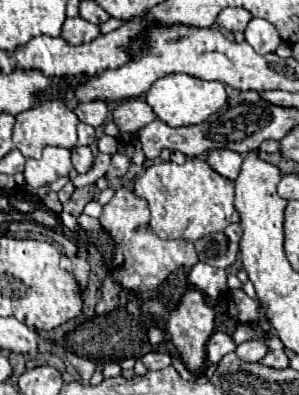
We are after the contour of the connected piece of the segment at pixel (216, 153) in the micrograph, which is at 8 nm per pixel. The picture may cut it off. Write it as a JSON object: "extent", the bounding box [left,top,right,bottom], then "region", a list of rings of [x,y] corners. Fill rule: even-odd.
{"extent":[208,150,242,182],"region":[[[212,150],[208,154],[208,164],[212,166],[214,172],[218,172],[220,176],[234,182],[240,174],[242,156],[238,152],[232,152],[232,150]]]}

